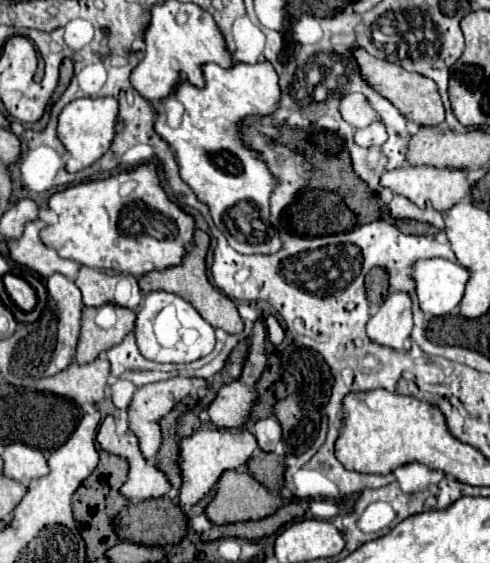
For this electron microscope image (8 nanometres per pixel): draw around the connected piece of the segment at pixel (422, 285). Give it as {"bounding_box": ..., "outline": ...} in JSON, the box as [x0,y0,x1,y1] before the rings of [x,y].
{"bounding_box":[413,258,469,318],"outline":[[[445,258],[419,260],[413,270],[419,306],[427,318],[445,316],[455,310],[465,294],[469,270]]]}

